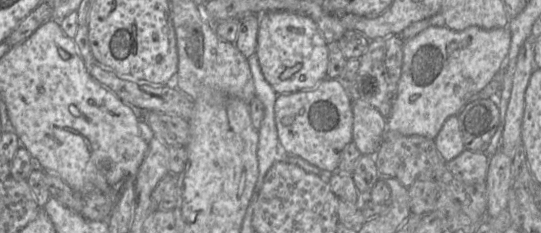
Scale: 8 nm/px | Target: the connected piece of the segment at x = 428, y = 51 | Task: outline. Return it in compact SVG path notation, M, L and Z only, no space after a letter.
M431 26L403 43L403 64L395 100L387 118L387 132L434 139L444 122L457 115L469 100L503 70L510 48L507 27L491 30L471 26L453 31Z

